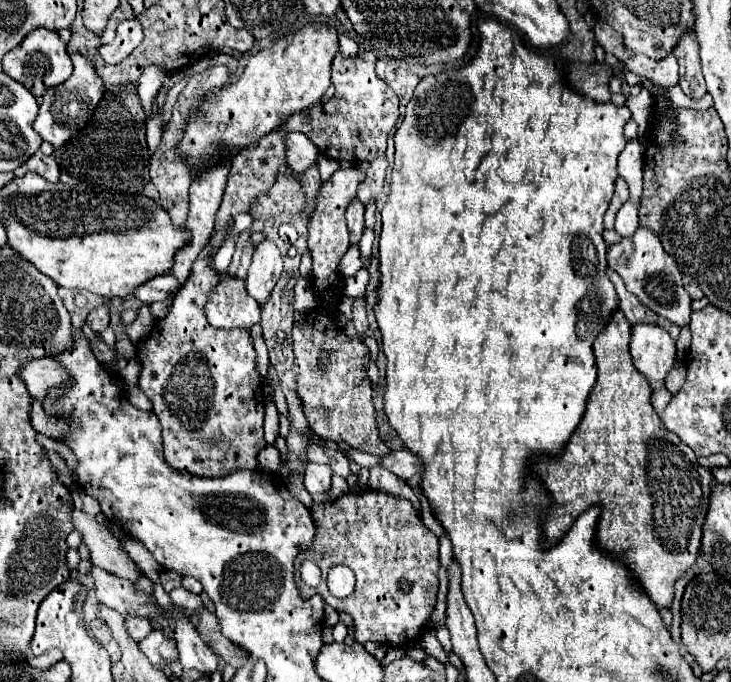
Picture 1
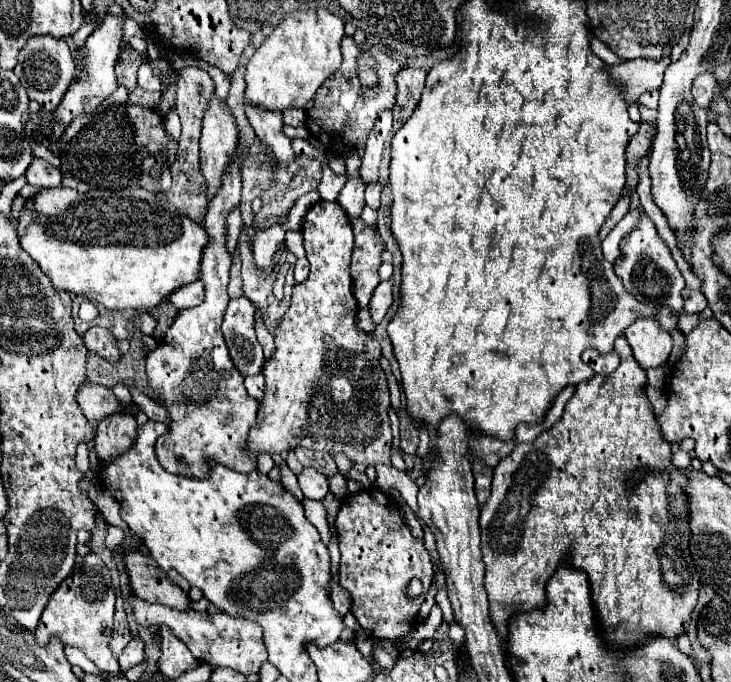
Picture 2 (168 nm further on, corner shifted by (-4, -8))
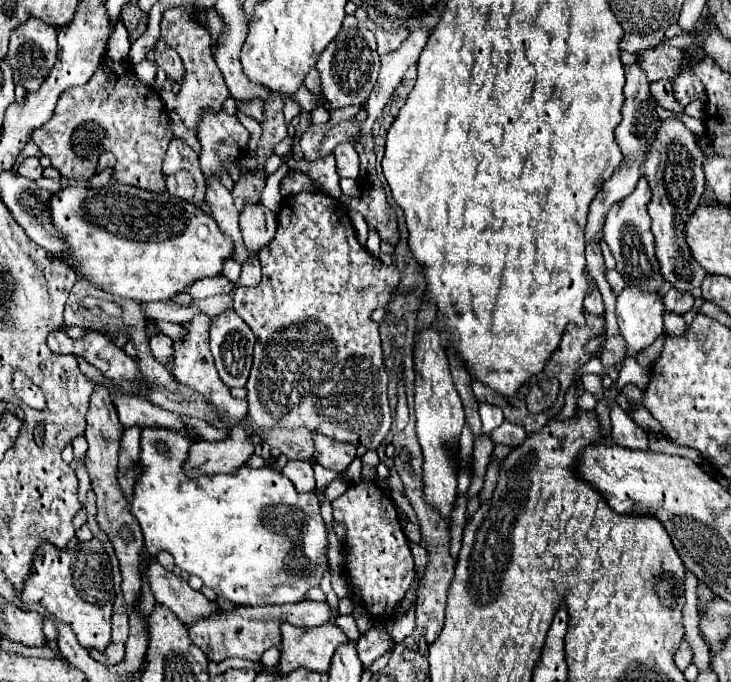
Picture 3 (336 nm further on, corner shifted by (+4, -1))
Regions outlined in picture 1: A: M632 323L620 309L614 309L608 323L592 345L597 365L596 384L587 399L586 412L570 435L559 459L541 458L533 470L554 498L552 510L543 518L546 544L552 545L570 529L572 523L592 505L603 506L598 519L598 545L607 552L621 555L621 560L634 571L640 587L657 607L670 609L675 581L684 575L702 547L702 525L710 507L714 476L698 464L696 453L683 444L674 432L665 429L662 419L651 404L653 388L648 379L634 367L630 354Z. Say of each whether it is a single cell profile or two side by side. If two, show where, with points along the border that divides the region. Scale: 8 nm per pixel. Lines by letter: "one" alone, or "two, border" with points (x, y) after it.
A: one

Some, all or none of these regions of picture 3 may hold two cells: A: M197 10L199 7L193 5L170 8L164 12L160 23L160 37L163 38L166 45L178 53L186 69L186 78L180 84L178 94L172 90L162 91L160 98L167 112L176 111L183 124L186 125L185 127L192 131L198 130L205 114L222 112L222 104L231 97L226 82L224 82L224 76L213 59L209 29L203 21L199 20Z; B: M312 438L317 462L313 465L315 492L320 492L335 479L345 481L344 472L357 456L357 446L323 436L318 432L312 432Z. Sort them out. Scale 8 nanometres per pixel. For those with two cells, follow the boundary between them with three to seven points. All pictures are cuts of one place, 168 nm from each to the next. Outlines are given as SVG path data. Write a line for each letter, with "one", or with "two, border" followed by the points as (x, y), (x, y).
A: one
B: two, border (317, 463), (326, 468), (343, 472)

